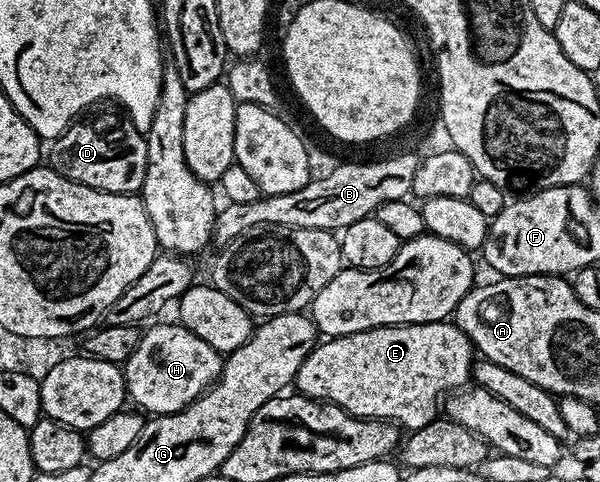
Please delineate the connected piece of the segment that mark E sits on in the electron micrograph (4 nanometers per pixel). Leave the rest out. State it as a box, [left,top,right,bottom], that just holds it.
[294,322,474,430]

